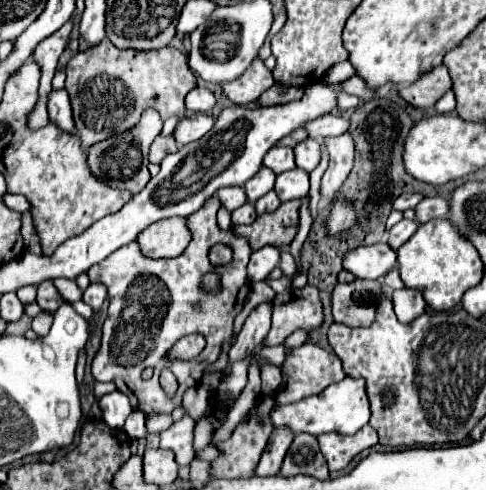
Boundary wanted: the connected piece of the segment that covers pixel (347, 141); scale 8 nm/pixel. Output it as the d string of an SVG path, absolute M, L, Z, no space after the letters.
M343 133L339 137L323 137L323 149L329 155L329 167L321 179L321 195L325 201L331 201L353 169L355 161L353 135Z

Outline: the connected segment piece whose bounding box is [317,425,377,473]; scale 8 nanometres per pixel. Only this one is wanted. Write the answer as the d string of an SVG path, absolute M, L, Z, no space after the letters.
M365 425L355 435L341 435L341 433L325 433L319 435L321 453L325 455L329 463L329 471L337 473L349 465L349 461L361 453L363 449L369 449L377 443L377 433L371 425Z

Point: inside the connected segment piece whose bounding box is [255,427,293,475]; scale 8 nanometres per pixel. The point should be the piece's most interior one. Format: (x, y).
(279, 442)

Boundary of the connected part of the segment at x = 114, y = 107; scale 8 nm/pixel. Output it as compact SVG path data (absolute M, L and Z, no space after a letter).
M107 37L85 51L77 51L67 63L65 89L71 97L75 129L87 149L109 135L121 135L137 125L145 109L155 109L161 119L185 117L185 95L197 87L197 77L187 65L187 55L175 47L153 51L117 49Z

